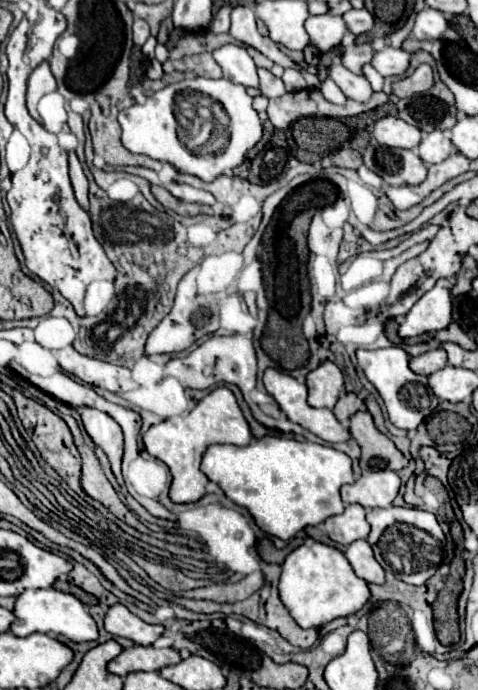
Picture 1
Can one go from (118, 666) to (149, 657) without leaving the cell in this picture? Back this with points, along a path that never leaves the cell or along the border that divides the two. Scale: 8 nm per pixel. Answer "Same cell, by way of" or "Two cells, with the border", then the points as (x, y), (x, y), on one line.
Same cell, by way of (133, 655)

